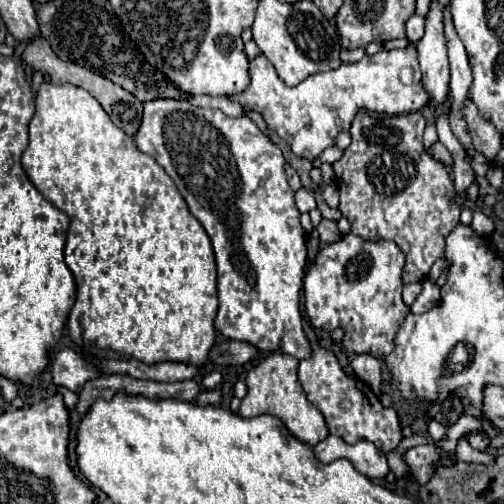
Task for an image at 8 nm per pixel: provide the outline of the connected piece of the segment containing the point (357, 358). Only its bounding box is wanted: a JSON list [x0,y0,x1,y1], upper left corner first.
[350,353,380,395]

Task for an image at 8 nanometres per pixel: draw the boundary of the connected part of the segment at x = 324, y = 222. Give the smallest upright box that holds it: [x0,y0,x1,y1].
[316,219,342,243]

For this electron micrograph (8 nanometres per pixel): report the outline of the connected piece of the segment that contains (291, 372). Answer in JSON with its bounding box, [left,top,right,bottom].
[238,353,328,447]

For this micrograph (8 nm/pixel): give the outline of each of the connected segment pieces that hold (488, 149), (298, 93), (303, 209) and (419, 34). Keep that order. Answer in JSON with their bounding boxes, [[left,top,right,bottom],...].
[[464,101,502,159],[228,45,428,161],[294,187,316,213],[406,15,424,43]]

